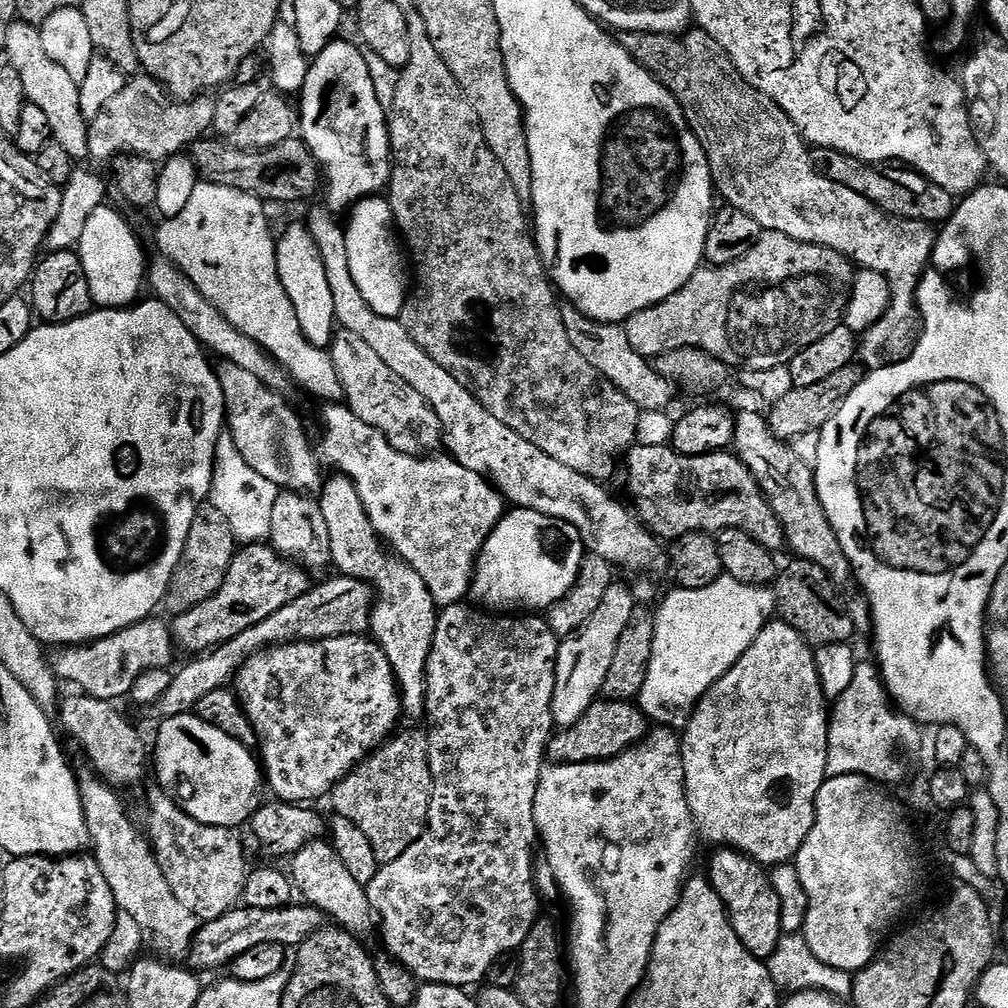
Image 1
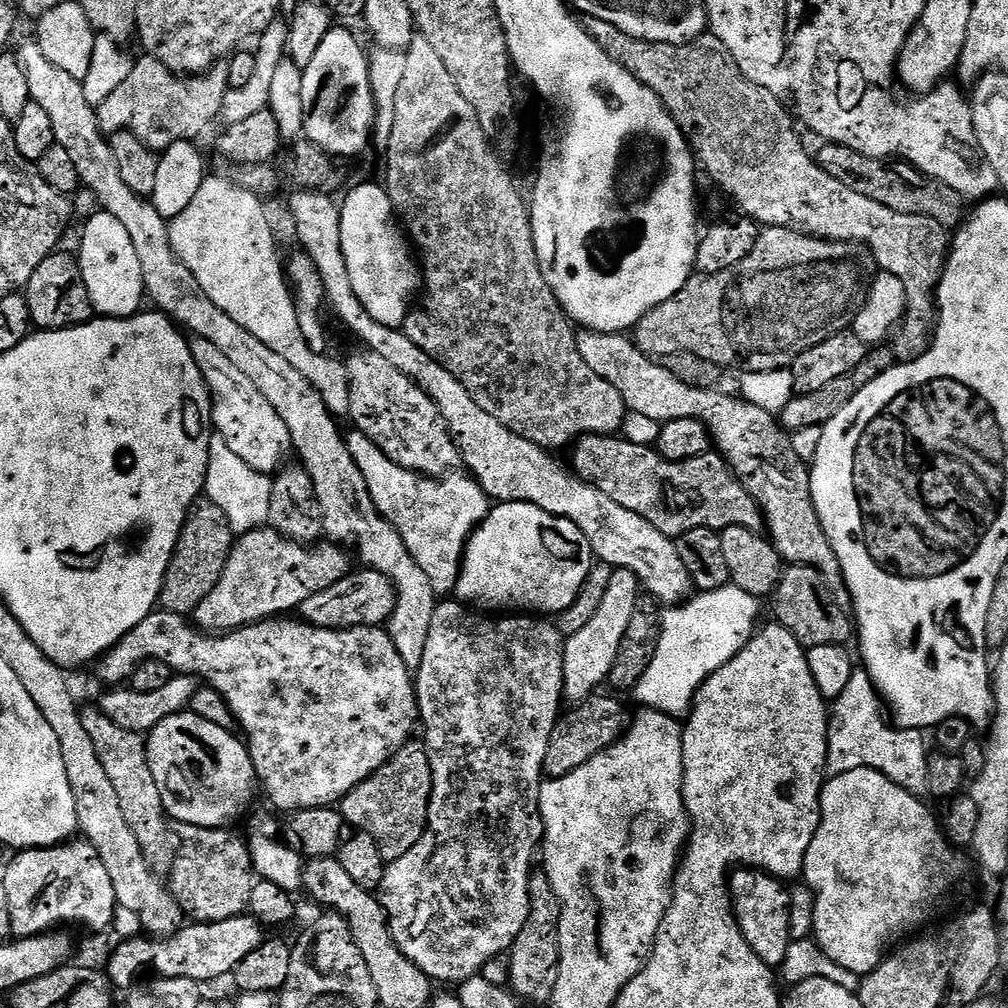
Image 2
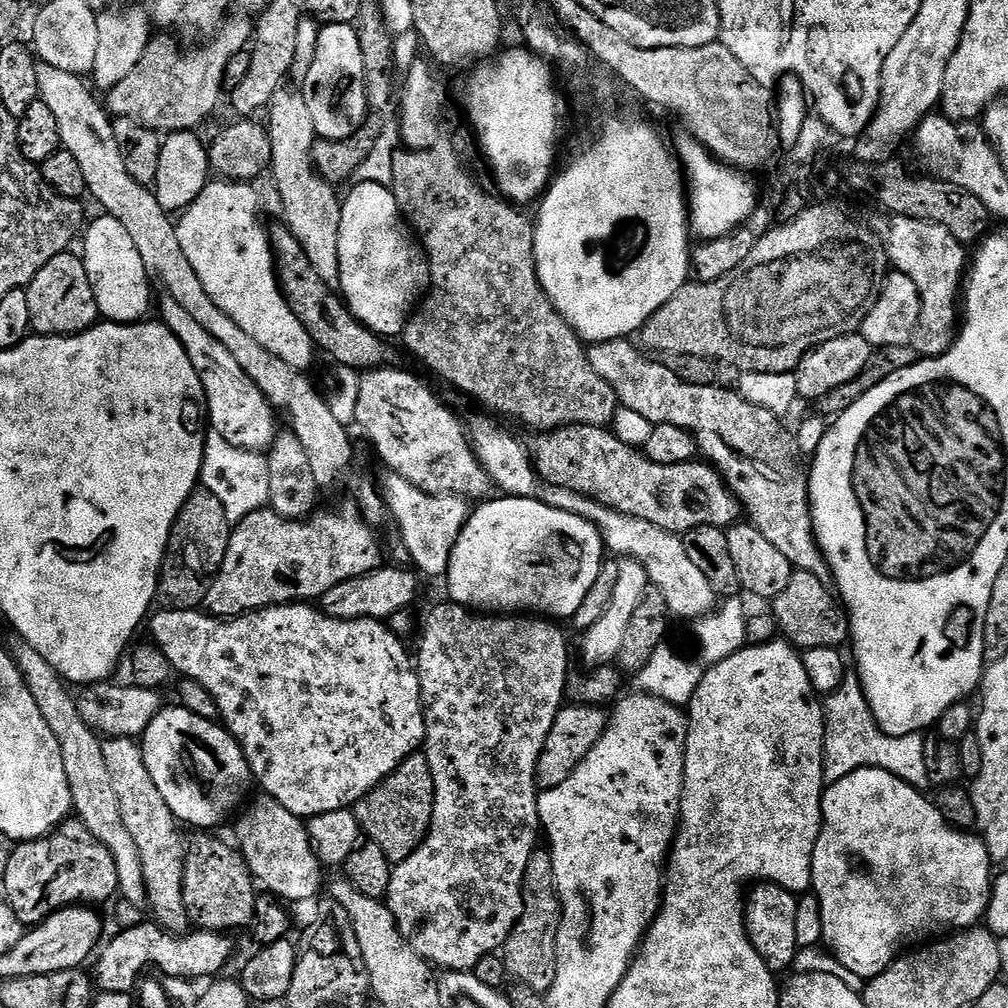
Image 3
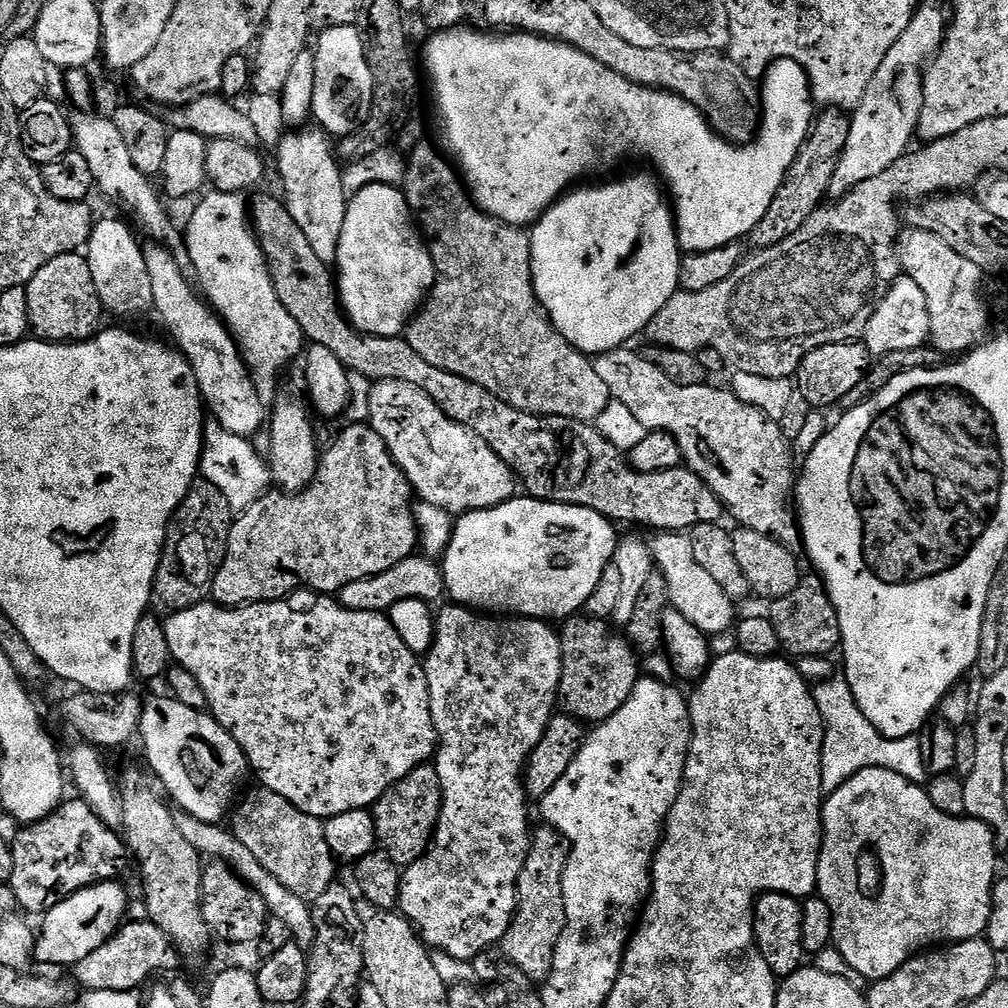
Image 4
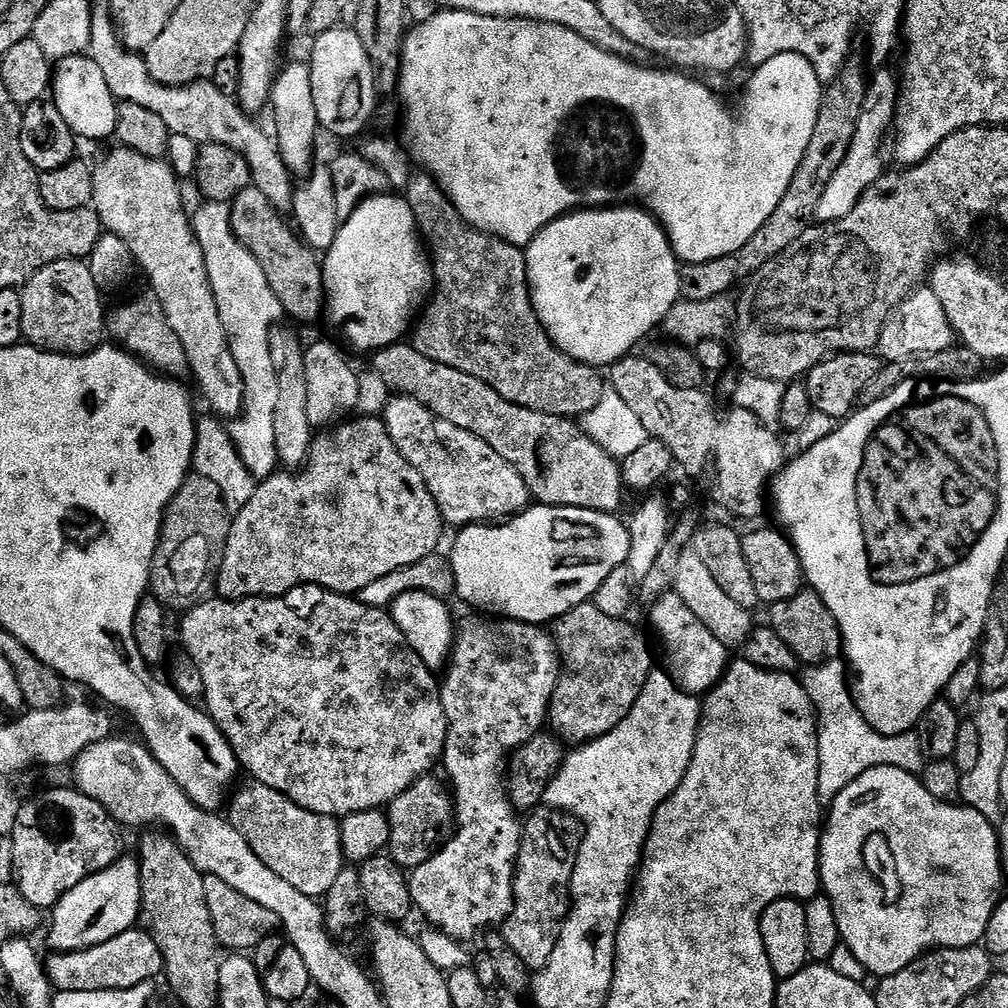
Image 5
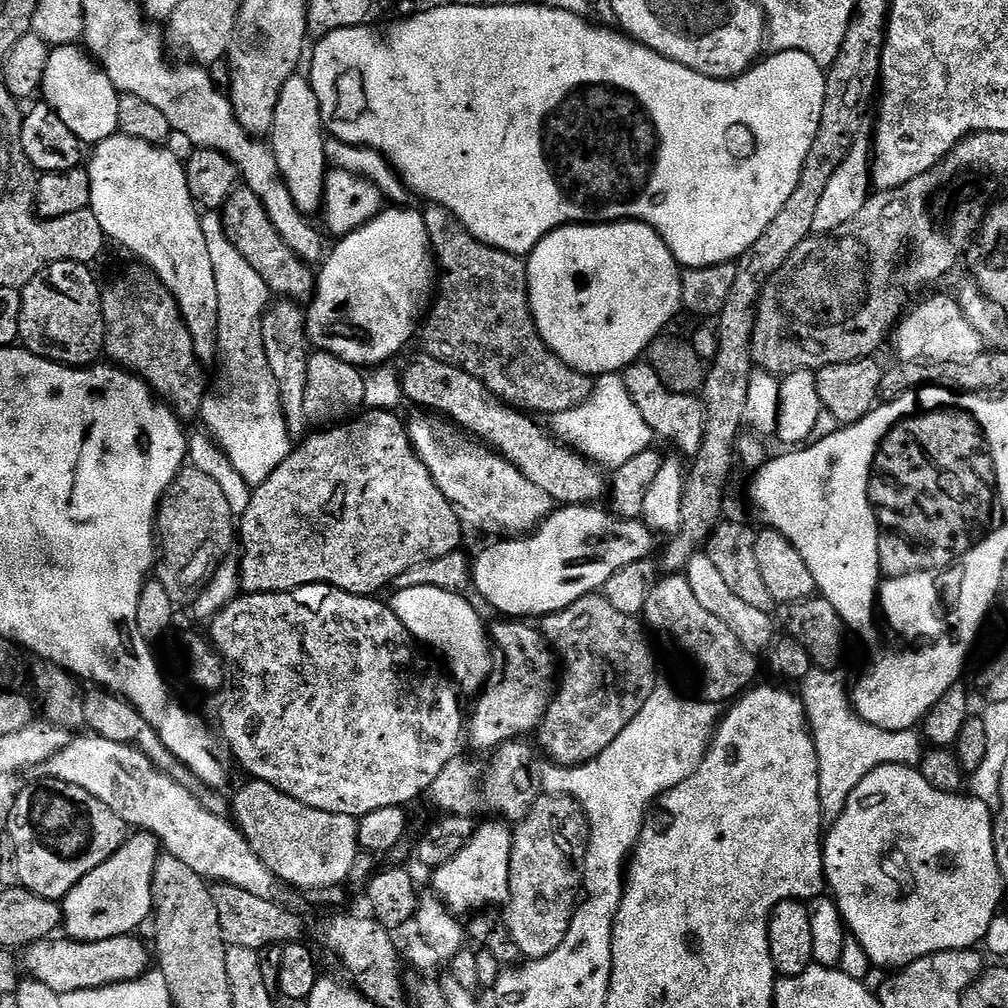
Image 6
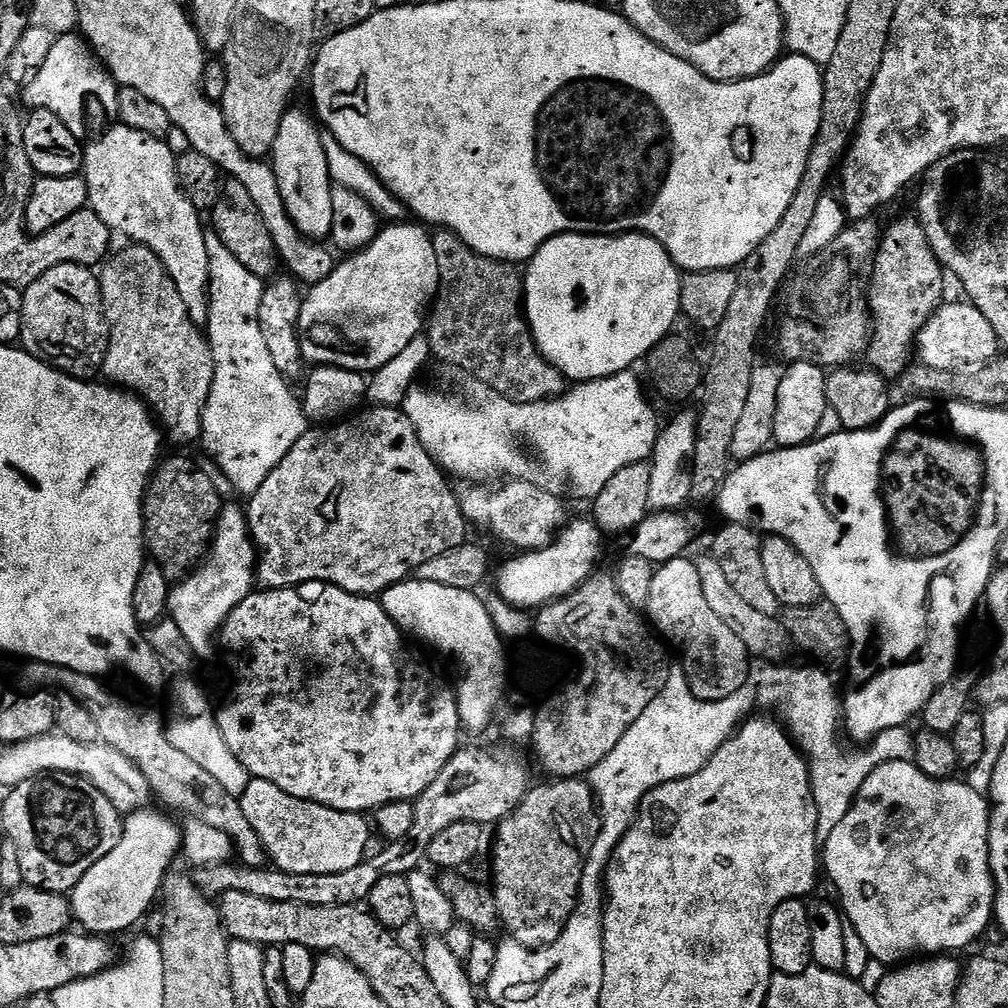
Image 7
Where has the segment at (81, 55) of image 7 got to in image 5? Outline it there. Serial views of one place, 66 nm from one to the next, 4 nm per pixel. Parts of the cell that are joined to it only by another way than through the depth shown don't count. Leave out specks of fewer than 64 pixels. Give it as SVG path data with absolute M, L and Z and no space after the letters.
M91 55L71 56L59 61L52 73L50 96L62 118L66 118L66 126L70 126L77 137L104 140L115 133L118 101L112 95L110 86L106 86L106 78L102 70L98 70L98 62L94 62Z

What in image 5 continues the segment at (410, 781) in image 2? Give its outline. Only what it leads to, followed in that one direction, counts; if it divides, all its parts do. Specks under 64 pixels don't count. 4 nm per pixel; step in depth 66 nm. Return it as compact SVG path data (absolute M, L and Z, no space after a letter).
M429 774L418 778L418 782L414 782L405 792L398 794L398 798L394 798L386 808L390 822L390 842L387 851L397 864L409 869L414 869L429 860L433 852L448 839L454 828L454 800L445 781L437 776Z

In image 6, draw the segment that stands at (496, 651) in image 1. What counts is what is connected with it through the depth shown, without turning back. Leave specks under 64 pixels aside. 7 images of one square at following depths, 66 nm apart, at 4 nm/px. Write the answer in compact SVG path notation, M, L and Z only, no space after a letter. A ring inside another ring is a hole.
M504 618L499 622L501 624L491 625L490 640L504 661L493 674L492 681L483 685L479 693L481 696L476 700L476 709L472 716L470 712L466 720L467 743L469 740L478 751L484 753L499 748L508 740L523 737L523 732L535 733L544 720L558 680L557 653L545 640L539 627L531 628L528 625L531 623L517 622L512 618ZM492 818L489 821L489 824L481 823L477 827L470 842L466 842L466 846L462 846L462 850L458 850L458 854L454 854L450 862L438 866L431 873L431 891L440 898L449 911L460 918L508 903L513 829L499 818Z

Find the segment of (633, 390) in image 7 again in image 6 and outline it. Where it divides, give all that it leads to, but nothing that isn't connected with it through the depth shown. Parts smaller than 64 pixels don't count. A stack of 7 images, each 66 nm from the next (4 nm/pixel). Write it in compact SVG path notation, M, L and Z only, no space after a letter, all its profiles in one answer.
M613 374L601 376L592 385L592 392L574 410L562 410L551 417L550 431L557 440L571 446L581 456L592 461L593 464L604 470L615 470L622 466L622 462L630 462L638 454L642 454L648 448L653 447L654 434L650 426L646 426L646 418L642 418L641 411L634 404L634 398L630 398L630 390L626 390L626 382L623 375Z

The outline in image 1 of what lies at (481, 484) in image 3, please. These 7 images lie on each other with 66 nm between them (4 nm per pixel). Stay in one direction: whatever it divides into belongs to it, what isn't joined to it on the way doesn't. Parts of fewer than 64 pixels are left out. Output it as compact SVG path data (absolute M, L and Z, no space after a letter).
M337 331L332 340L330 355L334 370L338 370L338 378L342 382L347 408L362 418L366 426L381 432L390 446L394 446L394 450L418 456L421 453L435 453L441 447L442 433L434 410L430 410L414 386L402 382L402 378L390 370L390 366L386 366L386 362L382 362L382 358L378 358L378 354L374 354L374 350L370 350L370 346L358 338L358 334Z

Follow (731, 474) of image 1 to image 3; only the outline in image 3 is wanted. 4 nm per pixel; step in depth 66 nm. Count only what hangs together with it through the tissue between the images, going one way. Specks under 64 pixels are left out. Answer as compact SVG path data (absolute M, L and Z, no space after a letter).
M571 424L565 428L555 428L552 432L539 433L535 438L537 440L530 444L530 452L534 457L536 475L547 487L574 490L622 514L642 518L642 522L654 522L654 526L662 526L662 530L677 534L689 532L698 526L727 529L741 519L739 500L729 490L728 483L720 477L720 473L707 462L652 462L641 449L631 448L607 427L599 428L589 424Z

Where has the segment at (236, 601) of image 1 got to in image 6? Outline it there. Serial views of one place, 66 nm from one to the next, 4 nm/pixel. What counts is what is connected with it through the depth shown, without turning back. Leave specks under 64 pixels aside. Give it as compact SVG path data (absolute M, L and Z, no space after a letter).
M368 410L327 430L316 430L313 436L305 435L299 441L300 448L293 447L287 458L278 466L278 470L270 474L270 478L251 489L250 504L238 520L238 548L244 551L238 556L238 571L240 586L245 593L293 592L294 589L307 584L329 584L332 588L340 588L355 596L375 597L387 584L391 585L403 572L410 570L410 566L418 566L422 562L442 558L461 547L462 525L456 507L449 502L446 494L442 494L442 490L438 490L434 478L430 478L430 470L426 470L426 466L412 449L405 421L400 421L398 416L395 411Z

